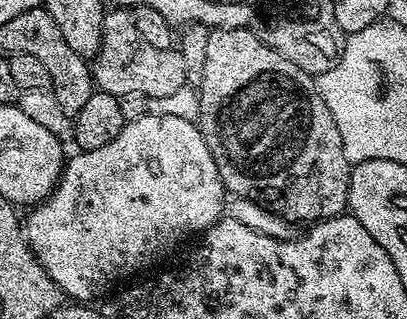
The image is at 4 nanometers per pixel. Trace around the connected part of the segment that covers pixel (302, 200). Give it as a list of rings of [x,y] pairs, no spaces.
[[[216,29],[211,32],[206,41],[206,66],[202,69],[202,81],[198,85],[200,92],[200,117],[198,126],[206,145],[210,149],[210,157],[214,157],[214,165],[218,165],[218,173],[224,182],[224,190],[229,196],[246,197],[255,203],[262,203],[268,210],[279,215],[281,220],[292,223],[311,225],[321,219],[333,219],[336,215],[343,215],[348,211],[348,190],[352,167],[342,149],[342,133],[338,133],[338,125],[326,109],[326,101],[316,88],[315,78],[307,75],[298,65],[286,61],[282,53],[270,49],[264,44],[263,38],[258,37],[252,29]]]

